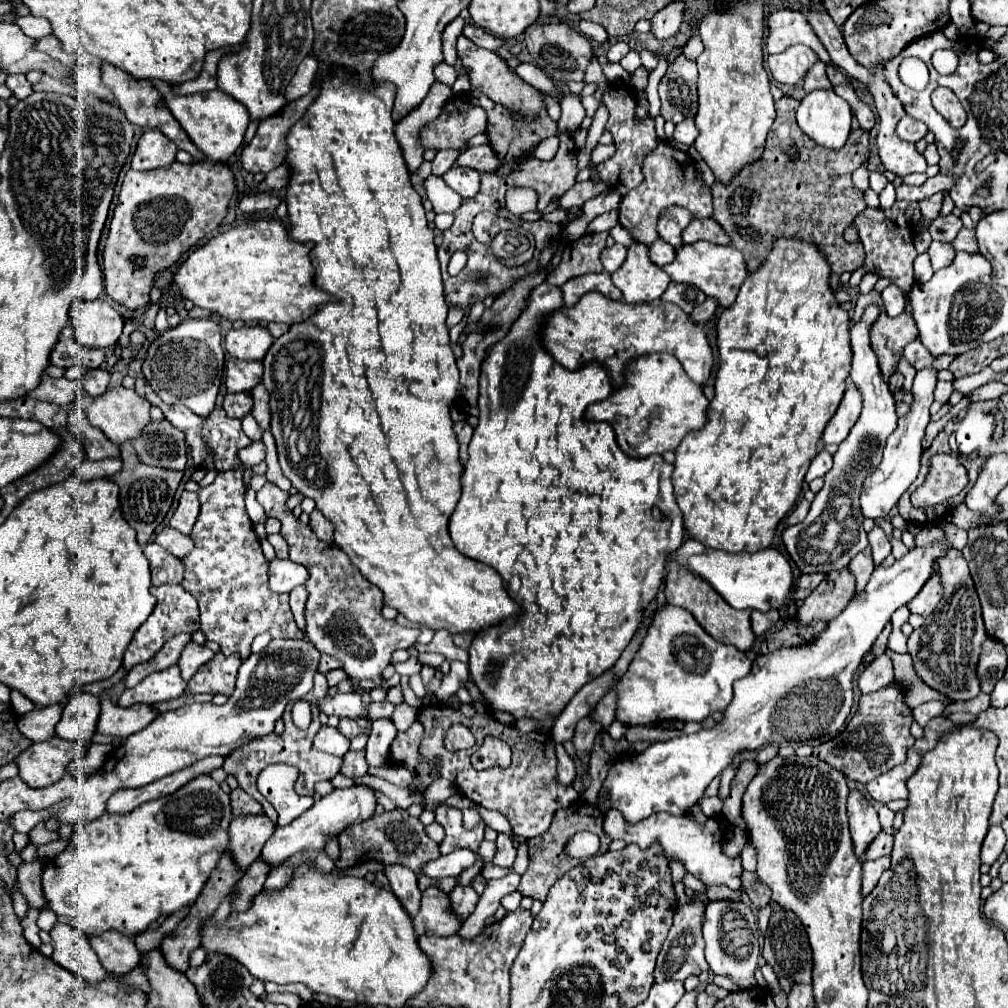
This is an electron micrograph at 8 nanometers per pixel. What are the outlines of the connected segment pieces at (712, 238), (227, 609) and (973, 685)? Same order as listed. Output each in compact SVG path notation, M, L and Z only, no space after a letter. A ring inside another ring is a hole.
M704 218L704 220L692 220L686 230L684 230L684 242L692 244L698 240L708 240L712 244L730 244L732 240L728 234L724 234L722 226L714 218Z
M252 442L250 446L240 450L240 454L238 454L240 466L236 470L218 472L216 480L210 486L198 490L202 508L200 508L200 516L194 524L194 530L190 534L190 538L194 540L194 550L182 558L182 562L184 562L182 586L198 600L200 630L206 634L206 638L218 642L224 654L238 652L242 658L248 658L250 644L252 644L254 636L258 636L262 632L270 632L274 638L304 638L304 632L296 626L296 622L292 618L292 610L288 606L288 594L276 594L268 588L268 560L262 554L260 540L254 532L254 524L252 524L250 516L246 514L246 506L244 506L244 494L246 494L244 470L246 470L246 466L260 464L264 460L264 456L266 456L264 444Z
M952 548L944 558L940 558L938 564L944 584L944 596L932 616L928 616L926 622L910 634L908 652L914 660L916 674L930 688L942 692L950 700L970 700L980 692L976 664L980 656L980 646L988 638L988 632L982 622L980 602L962 552Z

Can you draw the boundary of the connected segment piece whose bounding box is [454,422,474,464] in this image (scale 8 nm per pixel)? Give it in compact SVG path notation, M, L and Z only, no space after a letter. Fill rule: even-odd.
M456 422L454 432L456 432L458 442L460 442L460 460L466 464L468 462L468 442L470 442L474 430L472 430L472 426L468 422Z

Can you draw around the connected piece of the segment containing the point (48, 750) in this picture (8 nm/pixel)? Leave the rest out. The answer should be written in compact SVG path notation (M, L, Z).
M58 736L34 742L18 756L20 778L32 788L44 788L66 776L66 768L72 760L86 754L86 748L72 740L62 740Z

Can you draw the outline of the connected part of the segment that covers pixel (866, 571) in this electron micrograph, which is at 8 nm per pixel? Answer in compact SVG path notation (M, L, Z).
M870 546L866 550L862 550L860 554L856 554L856 558L852 558L852 562L848 564L848 570L854 574L856 578L856 594L868 584L872 572L874 572L874 560L872 560L872 550Z

